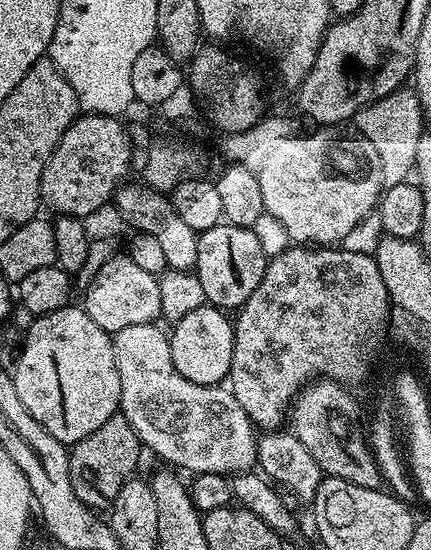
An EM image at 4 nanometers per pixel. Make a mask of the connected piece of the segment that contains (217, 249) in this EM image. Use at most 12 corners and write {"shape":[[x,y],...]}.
{"shape":[[251,228],[199,233],[205,301],[239,310],[270,257]]}

